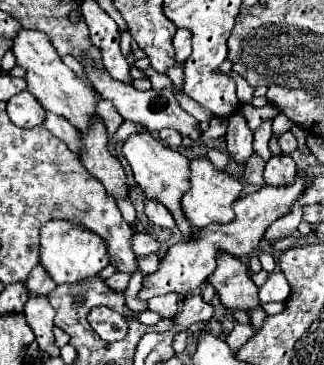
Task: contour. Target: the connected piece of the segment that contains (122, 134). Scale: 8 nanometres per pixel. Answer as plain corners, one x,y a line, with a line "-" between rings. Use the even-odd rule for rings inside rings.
123,122
123,124
119,126
117,134
115,134
115,142
125,140
125,138
129,138
129,136
133,136
133,134
139,134
139,132
145,132
145,130
147,130
147,128
137,126
137,122

